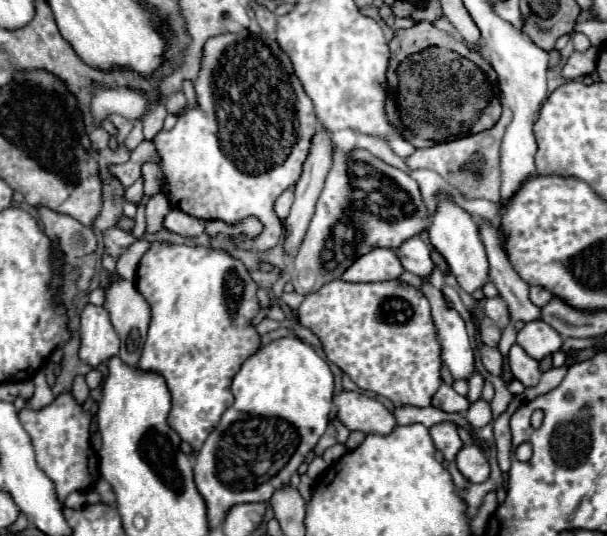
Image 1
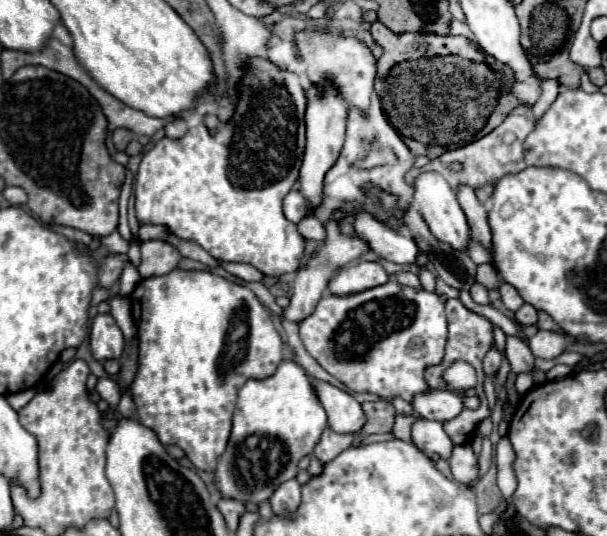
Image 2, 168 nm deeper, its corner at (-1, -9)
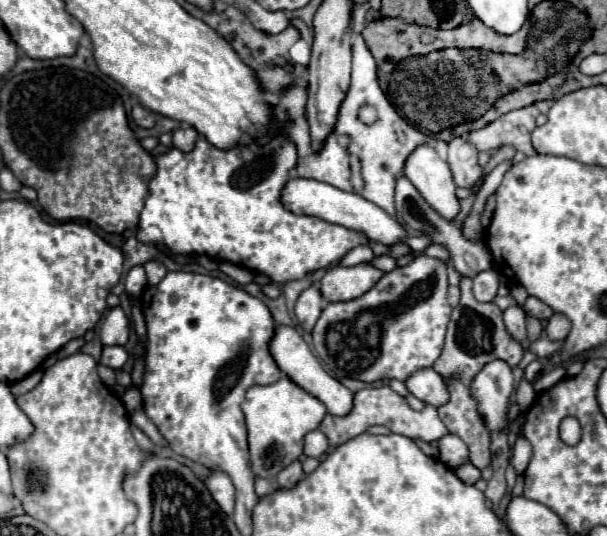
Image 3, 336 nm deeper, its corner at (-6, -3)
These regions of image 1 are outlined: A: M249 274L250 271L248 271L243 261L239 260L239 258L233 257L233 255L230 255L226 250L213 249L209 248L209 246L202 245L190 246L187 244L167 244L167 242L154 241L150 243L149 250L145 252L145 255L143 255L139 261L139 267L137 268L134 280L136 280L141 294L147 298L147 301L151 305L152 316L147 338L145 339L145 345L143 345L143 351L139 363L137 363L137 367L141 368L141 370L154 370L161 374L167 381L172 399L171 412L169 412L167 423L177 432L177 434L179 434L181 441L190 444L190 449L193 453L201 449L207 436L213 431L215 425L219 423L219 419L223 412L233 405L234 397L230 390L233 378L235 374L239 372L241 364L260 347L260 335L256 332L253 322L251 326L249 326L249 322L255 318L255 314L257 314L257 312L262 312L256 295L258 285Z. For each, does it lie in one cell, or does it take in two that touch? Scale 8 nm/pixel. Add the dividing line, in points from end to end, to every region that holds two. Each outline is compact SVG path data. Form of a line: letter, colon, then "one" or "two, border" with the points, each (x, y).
A: one

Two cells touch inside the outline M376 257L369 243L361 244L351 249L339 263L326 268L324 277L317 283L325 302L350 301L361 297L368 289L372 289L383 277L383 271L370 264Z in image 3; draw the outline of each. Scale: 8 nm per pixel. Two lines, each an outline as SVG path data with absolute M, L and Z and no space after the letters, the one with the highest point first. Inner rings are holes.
M361 244L351 249L345 257L342 257L339 264L345 266L358 265L358 263L370 263L377 257L371 248L371 245Z
M334 263L326 268L325 275L317 283L317 286L321 290L325 302L350 301L350 299L356 299L367 293L367 290L372 289L381 277L383 277L383 271L370 263L358 263L358 265L352 266Z

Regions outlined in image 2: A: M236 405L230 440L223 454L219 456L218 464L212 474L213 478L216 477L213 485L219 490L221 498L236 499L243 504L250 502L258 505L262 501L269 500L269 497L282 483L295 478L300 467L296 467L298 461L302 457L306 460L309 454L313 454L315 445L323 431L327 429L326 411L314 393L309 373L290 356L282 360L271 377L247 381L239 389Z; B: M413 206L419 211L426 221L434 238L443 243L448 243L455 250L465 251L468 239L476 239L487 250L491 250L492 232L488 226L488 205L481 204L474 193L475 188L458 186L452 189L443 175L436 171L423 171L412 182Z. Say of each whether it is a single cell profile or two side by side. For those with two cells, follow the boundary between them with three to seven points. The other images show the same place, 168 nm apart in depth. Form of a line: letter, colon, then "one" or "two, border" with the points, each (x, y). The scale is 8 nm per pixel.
A: one
B: two, border (455, 189), (455, 195), (465, 215), (466, 225), (469, 228), (471, 237)

